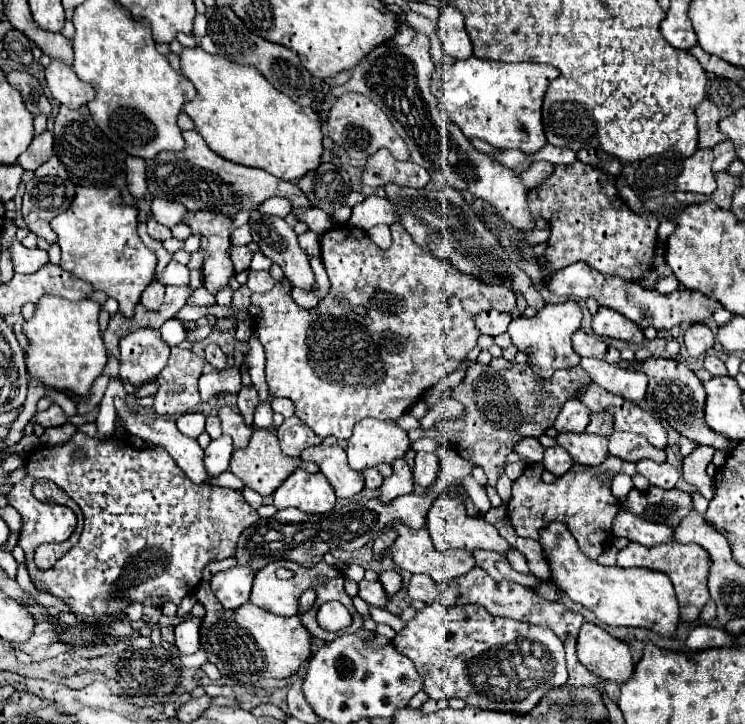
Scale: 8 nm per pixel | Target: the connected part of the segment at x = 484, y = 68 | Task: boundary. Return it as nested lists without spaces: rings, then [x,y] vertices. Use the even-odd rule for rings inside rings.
[[[472,55],[464,61],[454,61],[448,69],[436,65],[432,73],[432,93],[438,99],[438,107],[462,129],[468,139],[478,137],[498,149],[522,149],[526,153],[536,153],[546,145],[542,127],[542,97],[550,81],[556,77],[558,69],[546,63],[502,63]]]

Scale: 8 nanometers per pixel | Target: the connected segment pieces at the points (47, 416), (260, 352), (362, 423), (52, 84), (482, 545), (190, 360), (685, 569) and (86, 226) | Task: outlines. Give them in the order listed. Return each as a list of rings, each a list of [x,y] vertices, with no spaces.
[[[52,403],[46,411],[36,413],[36,423],[42,425],[42,427],[60,427],[60,425],[66,423],[66,415],[64,415],[60,405]]]
[[[254,335],[248,339],[248,353],[244,355],[244,363],[250,369],[250,377],[252,377],[252,383],[256,387],[259,399],[270,401],[273,397],[268,391],[265,379],[264,347],[262,343],[258,343],[258,339],[254,339]]]
[[[360,419],[354,425],[354,433],[348,439],[346,453],[352,469],[362,471],[376,467],[378,463],[392,463],[402,457],[410,447],[408,435],[394,421],[380,419]]]
[[[52,59],[46,67],[46,83],[52,97],[62,105],[80,107],[94,99],[94,89],[78,79],[72,65],[60,59]]]
[[[448,493],[440,495],[434,501],[434,505],[430,507],[428,517],[426,517],[426,527],[430,531],[434,547],[438,551],[448,551],[448,549],[458,547],[458,549],[468,549],[468,551],[492,549],[498,553],[506,553],[506,549],[510,547],[490,523],[486,523],[482,517],[470,517],[466,507],[464,507],[464,501],[460,497],[450,497]]]
[[[172,347],[170,349],[168,365],[158,375],[160,389],[154,395],[154,409],[156,409],[158,415],[186,413],[186,411],[192,411],[198,405],[198,401],[200,401],[200,395],[198,395],[198,377],[202,375],[202,367],[204,367],[204,359],[196,357],[190,349],[180,349],[180,347]]]
[[[628,543],[618,553],[618,565],[620,567],[648,567],[648,569],[666,573],[670,577],[670,581],[674,583],[674,589],[676,589],[676,597],[678,597],[678,603],[680,603],[680,619],[686,621],[686,623],[696,621],[702,607],[710,599],[710,593],[708,593],[708,587],[706,587],[710,557],[698,545],[664,543],[664,545],[644,547],[644,545],[638,545],[638,543]]]
[[[78,187],[74,205],[54,217],[50,225],[56,231],[62,249],[60,267],[90,283],[96,291],[104,291],[108,297],[116,299],[120,303],[120,313],[132,317],[142,291],[154,279],[158,259],[138,237],[136,209],[122,201],[120,191],[114,187]]]

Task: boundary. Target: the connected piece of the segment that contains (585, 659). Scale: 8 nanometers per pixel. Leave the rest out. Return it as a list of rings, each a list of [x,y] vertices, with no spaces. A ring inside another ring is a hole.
[[[594,623],[580,627],[576,653],[582,665],[602,679],[624,683],[634,671],[630,647]]]

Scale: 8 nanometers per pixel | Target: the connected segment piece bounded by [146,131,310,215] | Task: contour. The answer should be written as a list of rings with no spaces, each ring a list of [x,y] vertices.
[[[184,131],[186,149],[180,153],[160,153],[152,161],[146,161],[146,179],[148,191],[152,197],[164,197],[170,201],[182,203],[188,211],[214,211],[222,215],[234,215],[238,211],[252,211],[258,209],[266,199],[280,195],[288,201],[310,207],[306,195],[288,181],[282,181],[262,169],[244,167],[232,163],[218,153],[214,153],[198,131]]]

